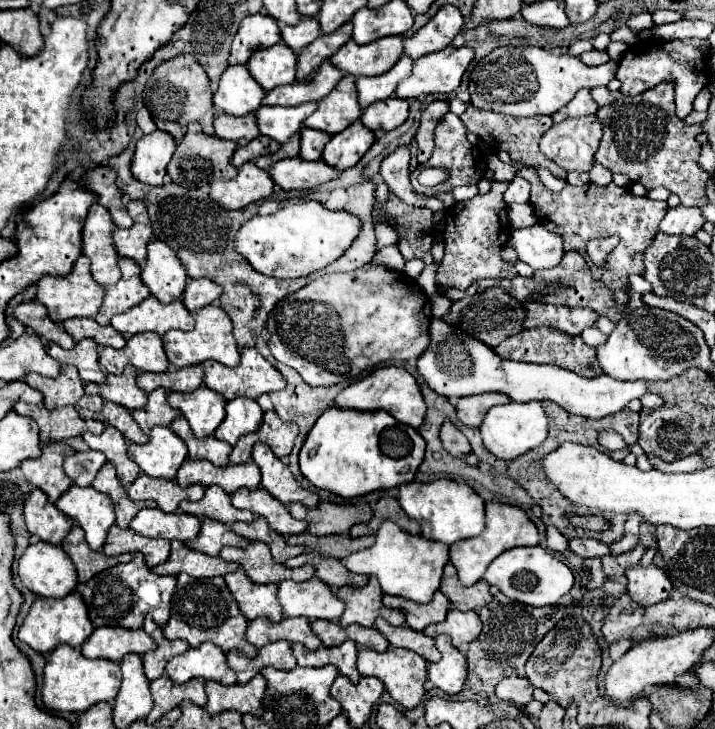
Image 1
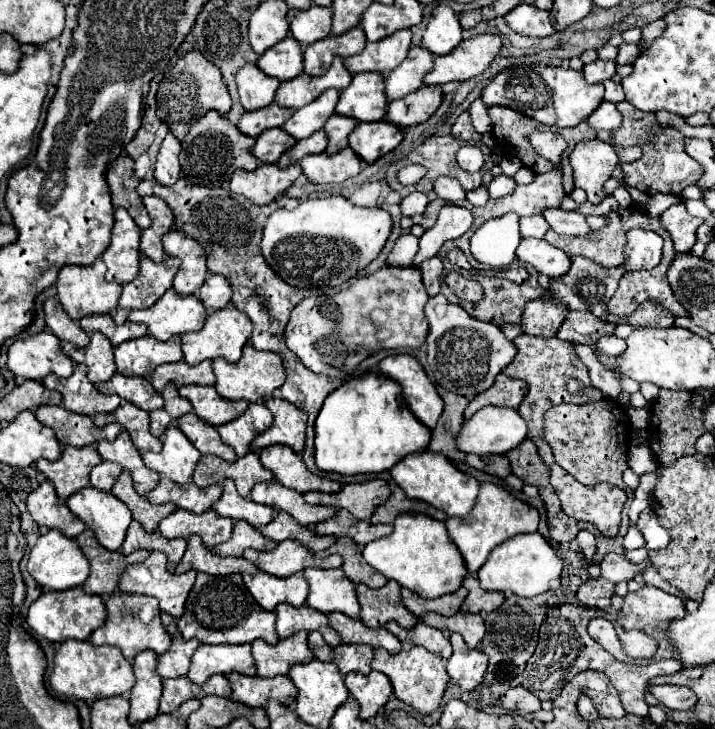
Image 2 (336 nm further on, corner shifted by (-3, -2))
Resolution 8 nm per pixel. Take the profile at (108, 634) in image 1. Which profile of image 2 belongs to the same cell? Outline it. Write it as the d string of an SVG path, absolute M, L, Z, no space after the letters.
M115 592L115 594L111 594L107 598L105 606L107 606L105 626L101 626L99 630L95 630L91 634L91 638L89 638L91 644L95 644L95 646L103 646L103 644L117 646L127 660L133 660L137 652L145 650L145 648L135 648L135 646L147 646L149 650L153 650L157 654L167 652L167 648L171 644L171 638L165 632L165 628L161 626L161 620L159 620L159 612L161 610L159 610L155 598L151 598L151 596L139 596L139 594L119 596L119 592Z

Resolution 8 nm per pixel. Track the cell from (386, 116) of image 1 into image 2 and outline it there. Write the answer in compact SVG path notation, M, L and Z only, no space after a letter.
M421 86L417 92L391 102L387 108L387 120L399 128L409 128L429 120L439 104L441 86Z

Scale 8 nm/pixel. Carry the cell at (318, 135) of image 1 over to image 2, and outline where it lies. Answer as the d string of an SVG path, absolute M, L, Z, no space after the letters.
M333 114L333 116L325 122L325 126L323 126L323 130L325 130L327 138L329 138L329 144L327 144L325 154L333 156L333 154L341 152L343 148L347 148L347 146L349 146L349 144L347 144L347 136L351 134L351 130L353 130L355 126L357 126L355 120L345 118L345 116L339 116L339 114Z

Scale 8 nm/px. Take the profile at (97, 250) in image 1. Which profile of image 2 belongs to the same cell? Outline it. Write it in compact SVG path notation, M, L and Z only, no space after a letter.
M117 208L111 242L101 256L107 264L107 282L117 282L123 286L135 280L139 270L139 234L141 230L133 224L131 216L123 208Z

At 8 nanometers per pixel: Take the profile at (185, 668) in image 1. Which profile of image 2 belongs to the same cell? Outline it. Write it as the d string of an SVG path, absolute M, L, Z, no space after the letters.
M201 644L197 652L193 654L191 668L187 672L187 678L191 678L195 684L203 684L213 674L255 674L255 662L251 656L251 644L221 644L221 646L205 646Z

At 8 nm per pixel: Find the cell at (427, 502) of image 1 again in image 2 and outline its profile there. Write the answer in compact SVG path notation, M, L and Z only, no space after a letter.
M419 452L417 456L405 456L393 470L389 470L395 484L413 500L423 500L437 510L443 510L449 518L465 518L477 500L479 482L473 476L459 472L443 454L433 452Z

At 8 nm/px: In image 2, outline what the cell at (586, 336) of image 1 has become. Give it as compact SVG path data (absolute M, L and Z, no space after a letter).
M601 336L595 342L595 352L605 354L605 356L619 356L625 350L625 340L617 338L617 336Z

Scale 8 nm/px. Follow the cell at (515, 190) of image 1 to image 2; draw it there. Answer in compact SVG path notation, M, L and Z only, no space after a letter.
M545 208L543 216L547 218L549 226L557 234L571 234L571 236L587 236L589 226L585 216L579 212L565 212L561 208Z

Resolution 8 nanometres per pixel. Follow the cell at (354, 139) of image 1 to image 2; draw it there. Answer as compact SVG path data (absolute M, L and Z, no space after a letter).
M361 122L349 134L351 150L365 162L373 164L377 158L389 154L403 140L403 130L391 122Z

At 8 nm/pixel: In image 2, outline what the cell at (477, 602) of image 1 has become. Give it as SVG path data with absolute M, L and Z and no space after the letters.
M465 576L463 586L469 590L467 598L461 604L463 612L471 612L471 614L479 614L479 612L491 612L495 608L499 608L505 600L503 592L487 592L479 586L479 580L475 576Z

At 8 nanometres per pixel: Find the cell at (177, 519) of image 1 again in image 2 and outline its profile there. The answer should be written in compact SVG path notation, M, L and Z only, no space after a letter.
M175 510L167 518L161 520L157 532L163 538L189 538L193 534L201 536L203 544L207 548L213 548L221 542L225 542L231 536L233 520L223 518L213 510L207 510L203 514L191 514L187 510Z

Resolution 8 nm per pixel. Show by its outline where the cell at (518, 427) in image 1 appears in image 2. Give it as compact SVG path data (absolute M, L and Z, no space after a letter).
M487 406L479 412L475 412L473 418L465 420L461 434L457 438L457 448L467 452L467 454L505 454L513 448L517 448L525 438L527 438L527 424L519 416L515 408L497 408L497 406Z

